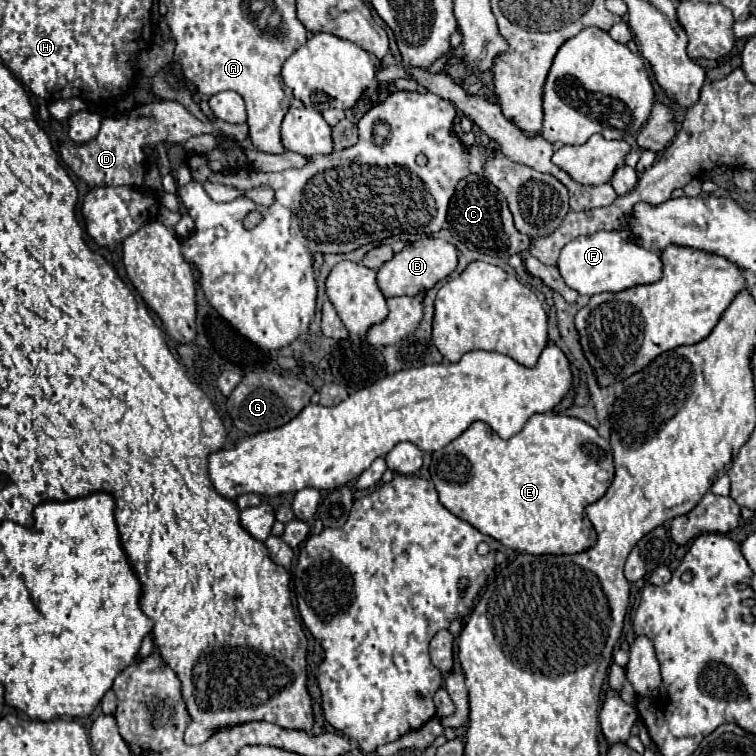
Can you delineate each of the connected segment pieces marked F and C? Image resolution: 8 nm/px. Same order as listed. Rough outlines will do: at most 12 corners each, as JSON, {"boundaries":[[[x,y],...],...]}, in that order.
{"boundaries":[[[631,230],[563,246],[557,268],[581,296],[661,280],[661,254]],[[469,174],[449,202],[447,230],[503,260],[531,242],[505,196]]]}

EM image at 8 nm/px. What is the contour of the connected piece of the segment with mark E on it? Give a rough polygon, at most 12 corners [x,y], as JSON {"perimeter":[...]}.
{"perimeter":[[473,422],[429,468],[441,504],[503,546],[577,554],[613,482],[587,422]]}

